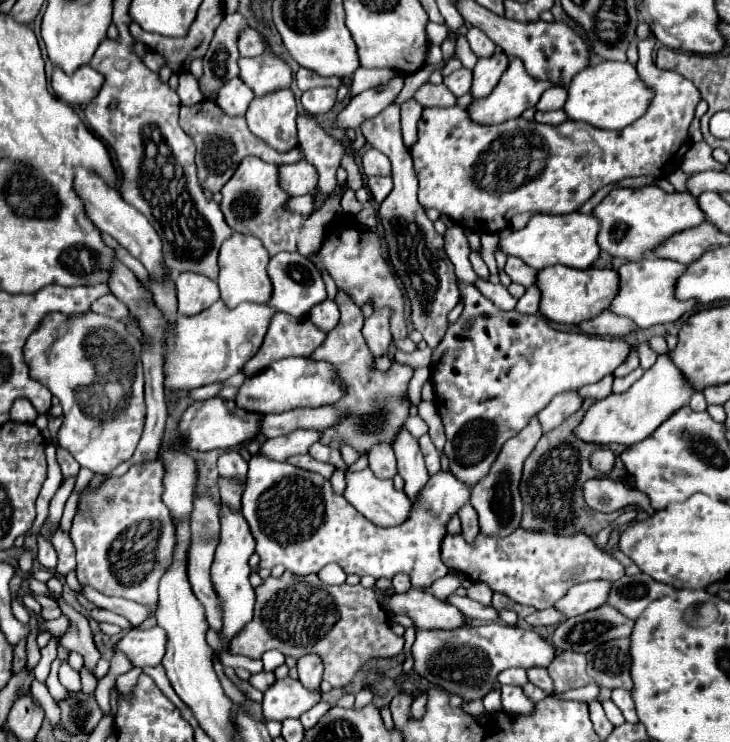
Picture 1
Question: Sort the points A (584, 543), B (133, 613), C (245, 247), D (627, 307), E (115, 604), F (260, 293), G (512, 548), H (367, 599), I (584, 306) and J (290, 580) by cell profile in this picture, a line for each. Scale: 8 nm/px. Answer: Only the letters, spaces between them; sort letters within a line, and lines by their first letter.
A G
B E
C F
D
H J
I

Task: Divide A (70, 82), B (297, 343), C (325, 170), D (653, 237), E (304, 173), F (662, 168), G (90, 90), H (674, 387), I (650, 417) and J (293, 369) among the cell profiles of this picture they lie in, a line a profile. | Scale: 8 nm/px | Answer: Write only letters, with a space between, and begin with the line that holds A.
A G
B
C
D
E
F
H I
J

